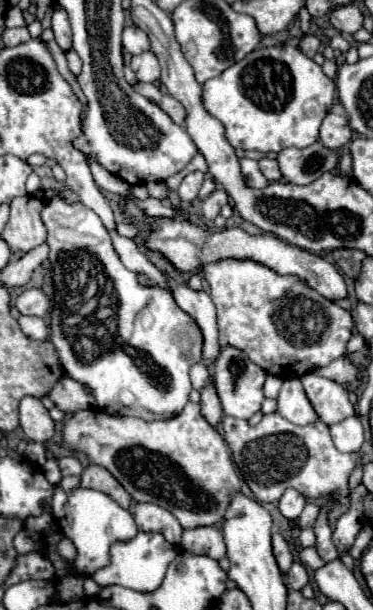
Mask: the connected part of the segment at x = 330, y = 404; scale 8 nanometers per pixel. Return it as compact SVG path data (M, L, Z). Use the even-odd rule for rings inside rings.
M307 373L301 377L301 383L305 387L305 393L319 415L319 419L327 425L339 423L351 415L355 415L355 409L347 397L347 387L339 385L331 379L319 377L315 373Z

